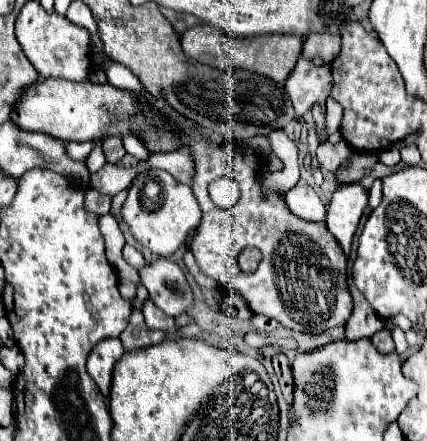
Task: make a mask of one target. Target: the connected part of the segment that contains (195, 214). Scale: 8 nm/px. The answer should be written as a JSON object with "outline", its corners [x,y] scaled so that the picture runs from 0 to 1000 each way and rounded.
{"outline":[[[351,385],[328,390],[309,408],[300,426],[300,449],[286,467],[286,490],[328,558],[347,562],[365,580],[398,585],[422,558],[436,553],[445,526],[464,517],[464,503],[473,499],[473,476],[445,422],[422,417],[389,385]]]}

